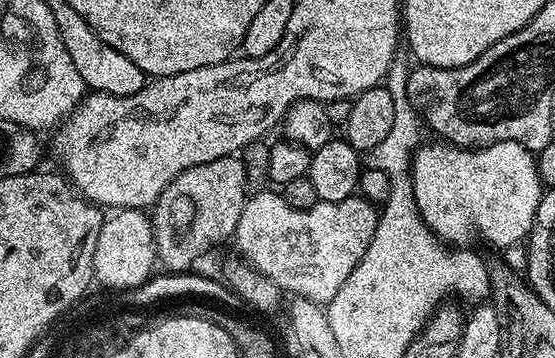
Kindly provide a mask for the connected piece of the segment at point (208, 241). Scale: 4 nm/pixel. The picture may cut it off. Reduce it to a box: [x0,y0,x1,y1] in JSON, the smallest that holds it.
[152,155,247,272]

